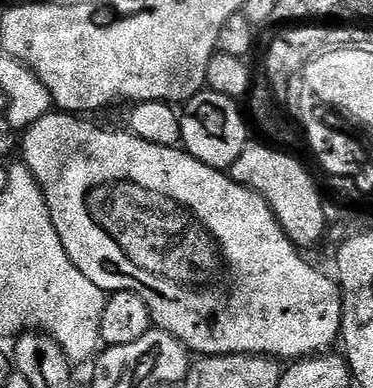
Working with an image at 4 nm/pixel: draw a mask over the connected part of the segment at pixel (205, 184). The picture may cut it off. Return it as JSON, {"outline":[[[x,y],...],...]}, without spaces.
{"outline":[[[52,111],[46,117],[42,117],[38,123],[32,125],[26,130],[21,137],[21,149],[23,145],[22,164],[29,167],[29,171],[33,173],[37,179],[37,183],[43,189],[43,194],[47,200],[47,206],[51,212],[53,219],[53,227],[57,227],[57,235],[61,235],[61,247],[65,247],[65,255],[69,255],[69,259],[73,263],[73,267],[77,267],[77,271],[81,271],[81,275],[85,275],[85,279],[89,279],[89,283],[97,283],[97,287],[101,287],[103,292],[110,295],[112,293],[132,293],[137,295],[137,299],[141,299],[145,303],[145,307],[149,307],[149,315],[151,316],[154,328],[164,329],[169,335],[173,335],[182,345],[186,347],[192,354],[202,355],[204,357],[224,357],[225,355],[233,355],[234,353],[250,353],[261,357],[270,357],[272,359],[284,359],[283,357],[291,357],[287,359],[302,359],[305,357],[313,357],[322,354],[331,345],[331,340],[340,336],[343,328],[343,298],[339,296],[339,287],[334,280],[331,281],[319,269],[314,269],[309,262],[306,261],[304,254],[298,245],[289,240],[285,235],[285,231],[281,227],[279,220],[273,215],[273,211],[267,206],[263,197],[257,196],[251,189],[245,188],[244,185],[233,180],[222,169],[214,169],[205,163],[201,163],[196,157],[192,157],[190,153],[179,147],[166,147],[160,145],[151,145],[147,141],[141,140],[139,137],[131,136],[130,132],[110,133],[107,129],[87,129],[86,120],[80,119],[75,115],[68,115],[62,111]]]}

